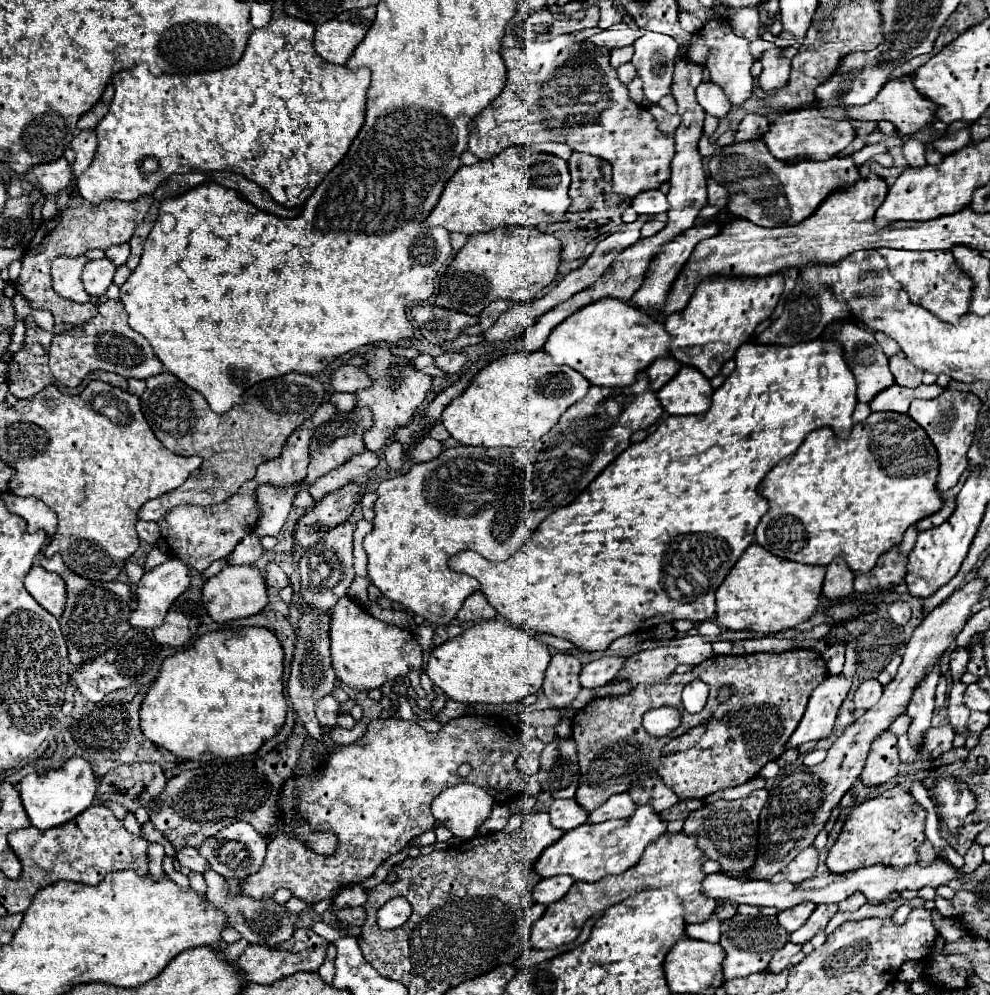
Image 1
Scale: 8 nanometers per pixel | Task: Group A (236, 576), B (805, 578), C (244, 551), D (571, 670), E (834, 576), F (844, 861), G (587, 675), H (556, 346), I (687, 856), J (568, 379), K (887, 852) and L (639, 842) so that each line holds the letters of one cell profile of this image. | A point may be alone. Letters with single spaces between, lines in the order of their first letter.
A
B
C
D
E
F K
G
H
I
J
L

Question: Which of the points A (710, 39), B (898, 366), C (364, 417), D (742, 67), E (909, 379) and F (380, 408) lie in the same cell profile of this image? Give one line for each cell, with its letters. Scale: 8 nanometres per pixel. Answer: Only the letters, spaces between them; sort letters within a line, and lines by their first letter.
A D
B E
C
F

